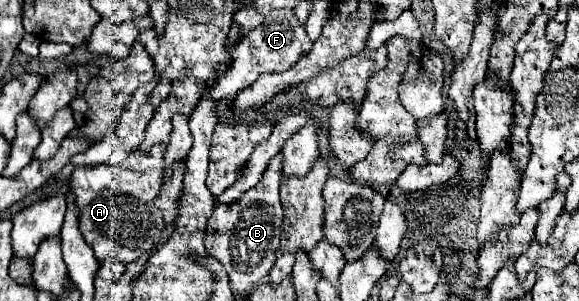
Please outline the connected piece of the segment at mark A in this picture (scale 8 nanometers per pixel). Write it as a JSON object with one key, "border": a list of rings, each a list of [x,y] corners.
{"border":[[[163,147],[151,151],[133,151],[119,165],[97,165],[93,169],[77,167],[69,179],[69,191],[75,195],[79,209],[79,231],[93,249],[99,263],[119,259],[123,265],[137,261],[157,245],[165,231],[163,213],[155,207],[155,199],[163,187]]]}

